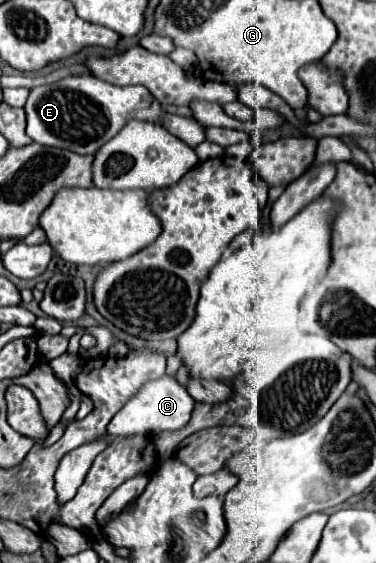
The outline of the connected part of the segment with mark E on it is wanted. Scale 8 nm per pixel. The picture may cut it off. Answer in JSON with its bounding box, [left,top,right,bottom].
[24,74,164,154]

